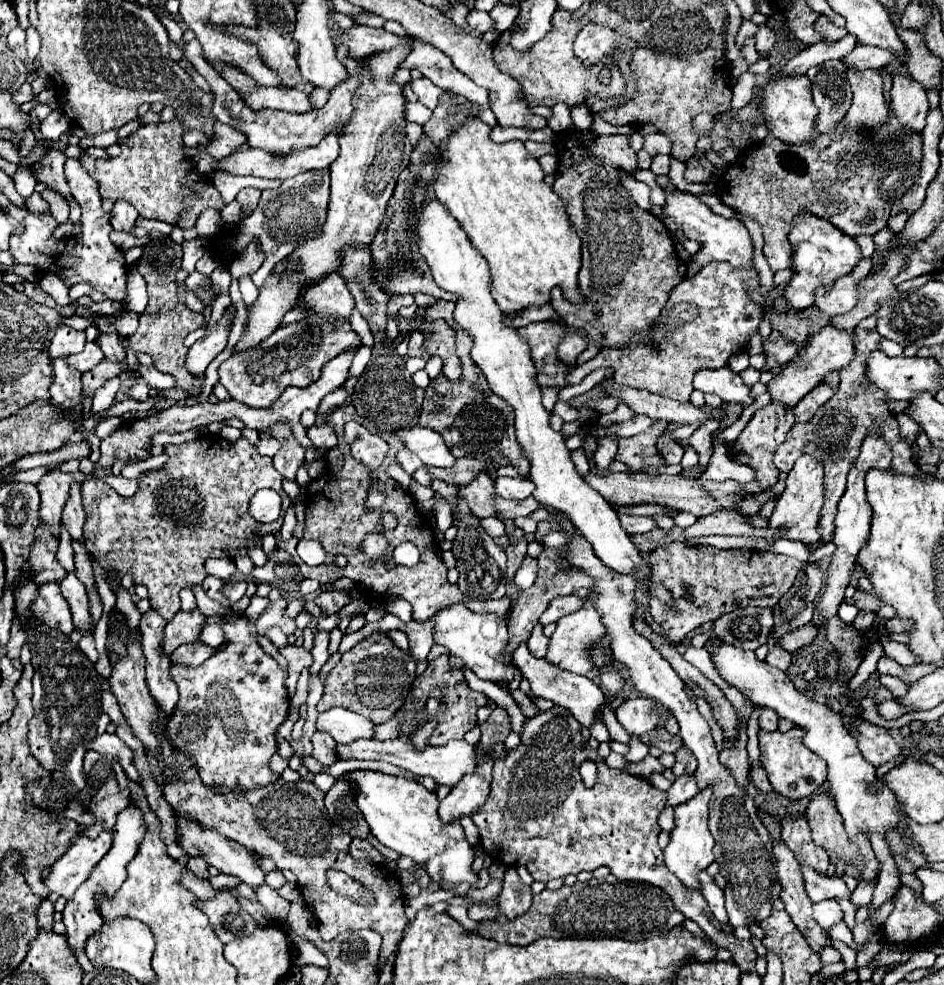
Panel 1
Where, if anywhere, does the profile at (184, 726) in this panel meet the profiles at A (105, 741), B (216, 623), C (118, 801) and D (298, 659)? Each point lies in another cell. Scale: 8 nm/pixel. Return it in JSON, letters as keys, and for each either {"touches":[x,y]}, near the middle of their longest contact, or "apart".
{"A":"apart","B":{"touches":[223,630]},"C":"apart","D":{"touches":[286,686]}}

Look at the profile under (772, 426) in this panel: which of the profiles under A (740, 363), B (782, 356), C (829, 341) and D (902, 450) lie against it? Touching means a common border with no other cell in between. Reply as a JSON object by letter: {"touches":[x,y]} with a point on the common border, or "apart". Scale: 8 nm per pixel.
{"A":"apart","B":"apart","C":{"touches":[782,404]},"D":{"touches":[778,447]}}

